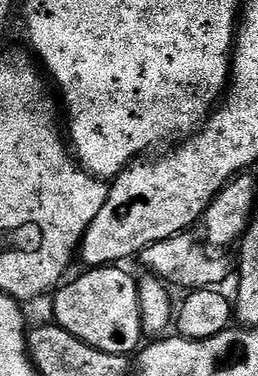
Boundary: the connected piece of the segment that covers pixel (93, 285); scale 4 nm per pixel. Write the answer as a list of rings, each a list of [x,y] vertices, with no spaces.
[[[120,266],[94,268],[84,270],[77,280],[69,279],[55,293],[57,296],[52,304],[52,312],[56,315],[53,316],[55,323],[77,336],[82,342],[106,354],[118,354],[128,358],[142,344],[140,285],[135,275],[132,277],[122,269]]]

